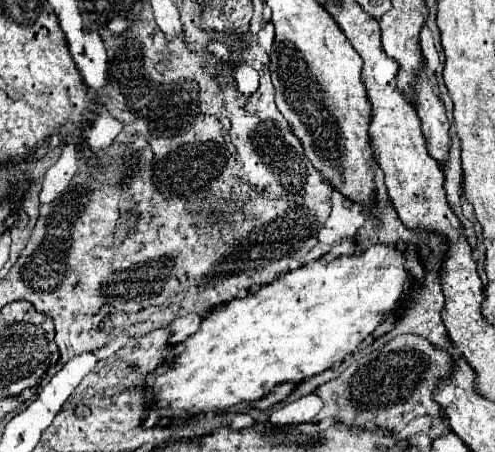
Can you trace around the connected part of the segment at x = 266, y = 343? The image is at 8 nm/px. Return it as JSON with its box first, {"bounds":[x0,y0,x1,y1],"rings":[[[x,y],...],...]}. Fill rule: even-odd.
{"bounds":[148,243,414,417],"rings":[[[378,243],[360,255],[340,255],[332,261],[316,259],[296,271],[282,273],[278,279],[260,287],[256,293],[248,293],[244,299],[232,299],[212,309],[194,335],[172,347],[174,363],[164,363],[156,373],[148,375],[148,387],[152,389],[154,401],[162,407],[162,415],[184,417],[184,413],[212,413],[244,401],[256,401],[284,381],[300,383],[336,363],[342,363],[366,337],[374,333],[384,313],[402,307],[400,301],[414,283],[406,263],[406,251]]]}

